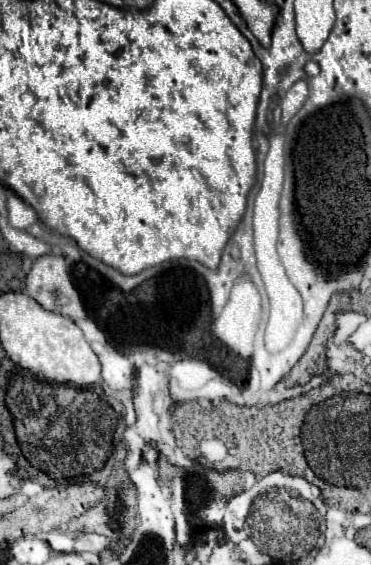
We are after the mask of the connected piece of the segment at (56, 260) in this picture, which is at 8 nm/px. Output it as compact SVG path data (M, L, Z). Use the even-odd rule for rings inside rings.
M41 255L27 273L27 295L49 311L71 319L89 319L89 311L81 303L81 295L71 283L67 261L61 255Z

